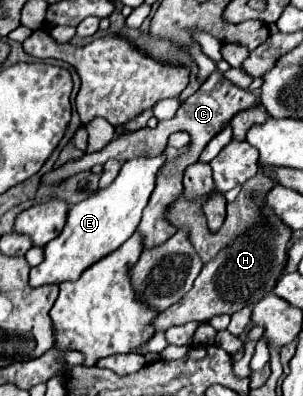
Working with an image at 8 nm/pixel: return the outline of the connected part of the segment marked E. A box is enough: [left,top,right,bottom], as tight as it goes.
[30,154,164,288]

